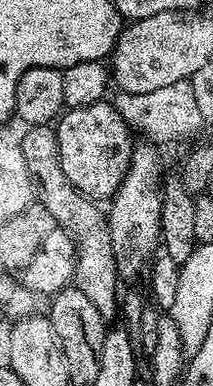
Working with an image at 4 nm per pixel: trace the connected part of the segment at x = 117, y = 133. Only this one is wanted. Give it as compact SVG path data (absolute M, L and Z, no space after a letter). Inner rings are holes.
M104 101L64 110L57 120L55 132L57 153L61 157L65 177L69 177L82 195L96 201L110 200L130 167L133 150L132 128L127 126L118 106L114 102Z

